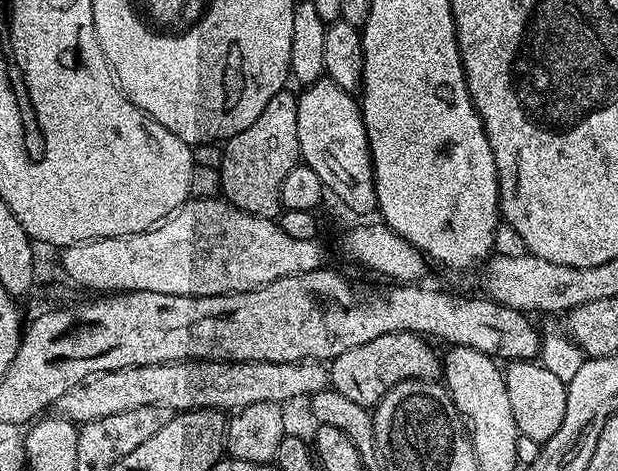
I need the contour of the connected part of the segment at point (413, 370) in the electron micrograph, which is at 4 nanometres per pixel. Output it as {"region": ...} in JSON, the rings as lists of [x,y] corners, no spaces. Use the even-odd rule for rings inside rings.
{"region":[[[389,332],[356,346],[334,360],[329,361],[330,388],[344,394],[351,402],[373,409],[386,397],[392,386],[403,384],[405,380],[438,380],[444,372],[444,360],[425,336],[417,332]]]}

